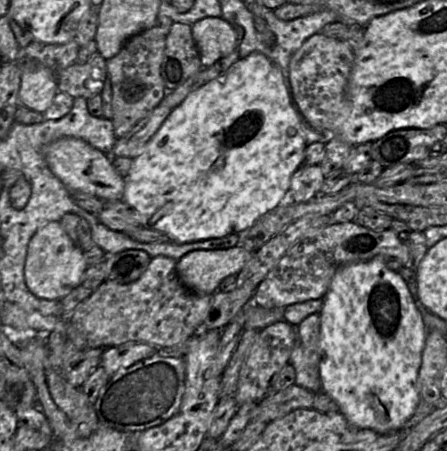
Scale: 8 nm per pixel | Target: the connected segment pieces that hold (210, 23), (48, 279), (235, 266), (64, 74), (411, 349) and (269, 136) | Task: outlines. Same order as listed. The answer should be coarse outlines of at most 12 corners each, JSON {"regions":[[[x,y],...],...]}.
{"regions":[[[222,17],[201,19],[191,29],[203,67],[239,46]],[[59,222],[29,241],[25,283],[61,300],[80,283],[84,252]],[[238,245],[194,250],[177,261],[182,284],[214,294],[253,252]],[[97,52],[56,75],[58,92],[100,95],[107,60]],[[381,256],[322,298],[321,389],[348,422],[399,430],[427,329]],[[237,60],[175,107],[123,200],[185,244],[289,199],[288,81]]]}

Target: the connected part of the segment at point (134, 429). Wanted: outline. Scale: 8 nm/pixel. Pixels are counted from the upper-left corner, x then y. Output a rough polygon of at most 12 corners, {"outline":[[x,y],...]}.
{"outline":[[183,358],[118,370],[94,403],[100,426],[140,433],[176,415]]}

